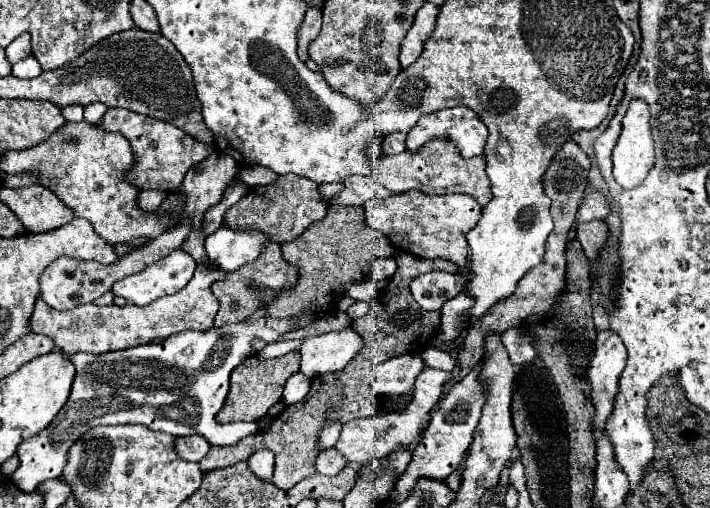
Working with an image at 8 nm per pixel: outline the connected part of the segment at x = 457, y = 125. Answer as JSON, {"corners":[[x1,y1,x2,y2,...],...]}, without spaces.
{"corners":[[454,106,422,116,408,132,406,146,410,152,416,152,428,138,434,136,452,140,460,148,462,158,480,156,486,146,486,126,476,112,466,106]]}

